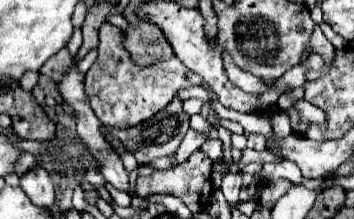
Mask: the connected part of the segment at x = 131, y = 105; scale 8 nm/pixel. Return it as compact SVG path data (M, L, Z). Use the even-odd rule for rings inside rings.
M103 23L99 29L99 57L93 63L93 67L87 71L85 79L85 91L91 99L91 107L97 115L97 119L107 127L133 127L149 117L153 117L157 111L161 111L165 105L169 105L175 97L175 93L183 87L201 85L203 79L189 71L177 57L159 61L151 67L137 67L129 53L123 49L123 31L115 25Z

